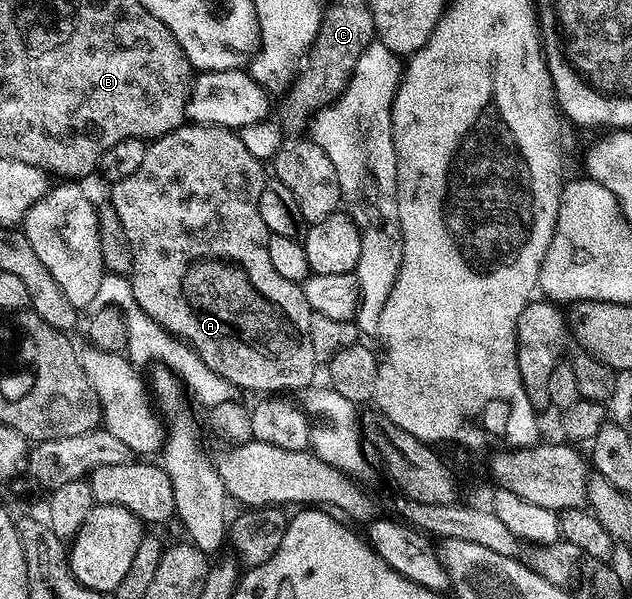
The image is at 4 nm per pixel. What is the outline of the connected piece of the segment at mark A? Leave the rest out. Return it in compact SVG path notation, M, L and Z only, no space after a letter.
M185 122L181 127L158 136L146 147L143 166L139 166L135 174L130 174L128 178L123 178L118 184L112 185L111 203L115 214L119 214L119 222L123 222L123 231L127 234L127 242L131 246L133 259L131 283L135 302L142 310L171 335L186 342L211 370L225 378L227 382L233 383L235 387L261 392L257 394L289 394L292 393L292 388L307 387L319 368L315 350L311 350L311 318L314 313L309 308L304 287L282 278L275 271L275 266L271 266L271 257L267 255L267 242L271 234L263 218L259 218L259 194L267 179L267 172L261 168L264 168L262 161L252 156L234 129L220 128L214 124Z

